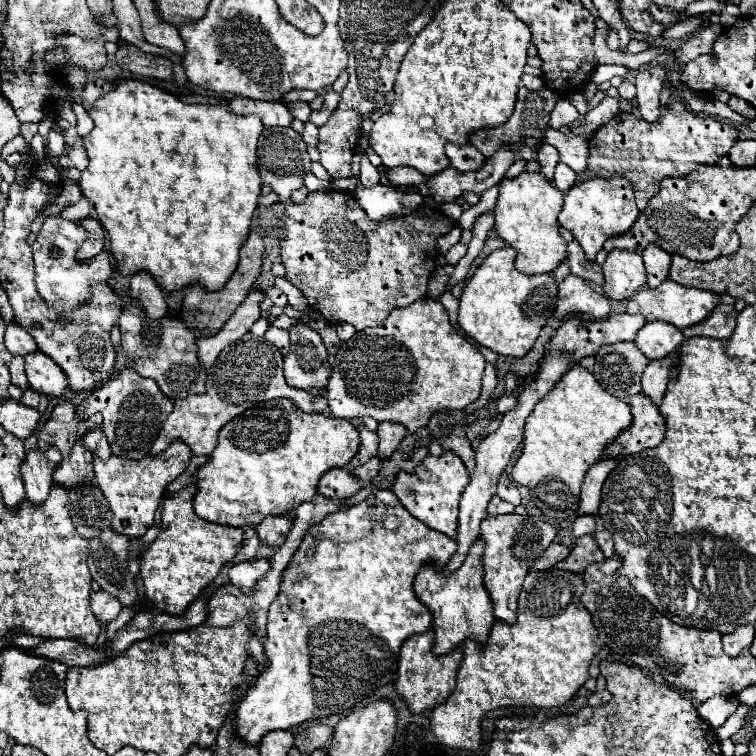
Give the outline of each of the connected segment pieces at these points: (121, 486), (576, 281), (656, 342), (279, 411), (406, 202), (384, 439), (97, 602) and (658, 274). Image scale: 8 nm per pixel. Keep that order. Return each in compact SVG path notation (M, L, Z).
M180 439L172 441L172 445L160 455L146 455L140 461L122 459L118 455L112 455L108 461L94 457L96 481L106 495L110 509L114 511L112 529L128 537L142 537L148 531L148 527L154 525L154 517L160 507L166 485L186 471L190 459L192 459L192 449Z
M568 275L558 285L558 303L554 315L564 319L572 313L588 313L594 319L606 319L610 313L610 299L594 293L584 279Z
M650 321L646 323L634 343L636 347L652 361L652 359L664 359L670 353L674 353L684 341L684 335L680 329L672 327L670 323L664 321Z
M272 399L244 411L220 429L218 439L220 443L212 451L210 459L198 467L198 493L194 497L194 511L198 517L210 523L230 527L254 527L268 515L282 515L296 509L300 503L310 501L318 493L320 477L332 467L348 465L360 447L358 429L350 421L322 413L302 413L288 399Z
M378 183L376 187L358 185L354 197L366 211L366 215L374 221L408 215L420 207L420 193L416 191L416 187L412 187L412 191L404 191L404 187L392 183Z
M380 423L378 425L378 437L380 437L380 443L378 443L378 455L380 457L386 457L392 455L392 451L396 451L396 447L402 443L402 439L406 437L406 427L400 425L400 423Z
M102 589L90 593L90 607L98 621L112 621L122 611L122 603L114 595Z
M648 243L648 247L642 251L642 257L648 273L648 285L658 287L668 277L672 257L668 255L668 251L660 251L656 243Z

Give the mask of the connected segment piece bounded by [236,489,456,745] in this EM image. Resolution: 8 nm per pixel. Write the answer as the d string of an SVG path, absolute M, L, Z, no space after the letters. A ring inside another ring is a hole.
M376 489L362 503L330 513L318 525L312 525L282 573L280 593L270 605L264 643L268 665L264 665L260 677L238 705L236 731L240 737L258 745L268 731L292 729L310 719L360 707L376 689L392 683L400 645L410 635L424 633L432 625L428 607L414 595L414 575L424 563L444 567L454 551L454 539L410 515L388 489Z

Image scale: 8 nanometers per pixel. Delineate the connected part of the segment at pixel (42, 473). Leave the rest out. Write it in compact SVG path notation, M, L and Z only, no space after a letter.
M56 447L42 449L30 449L26 457L20 463L20 473L26 485L26 497L32 503L42 503L48 497L48 491L52 487L52 471L62 461L60 451Z

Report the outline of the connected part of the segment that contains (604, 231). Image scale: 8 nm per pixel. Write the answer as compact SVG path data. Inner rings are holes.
M614 175L612 179L594 177L588 181L574 183L570 187L570 191L564 195L564 207L558 215L558 221L582 245L586 259L594 261L594 257L602 249L604 241L612 235L626 233L628 227L632 227L632 223L636 221L638 213L640 211L634 203L634 191L632 191L630 179L626 179L624 175Z

